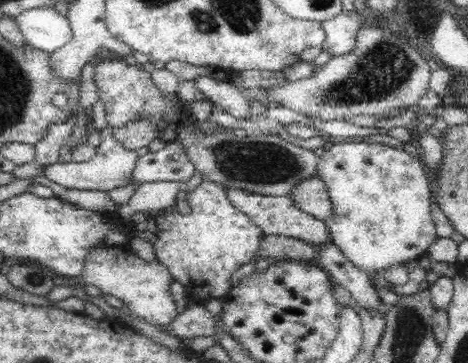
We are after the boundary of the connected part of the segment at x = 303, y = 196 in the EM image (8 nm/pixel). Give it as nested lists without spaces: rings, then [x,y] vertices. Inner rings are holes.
[[[309,177],[295,186],[291,195],[296,208],[326,221],[332,217],[332,202],[319,177]]]

